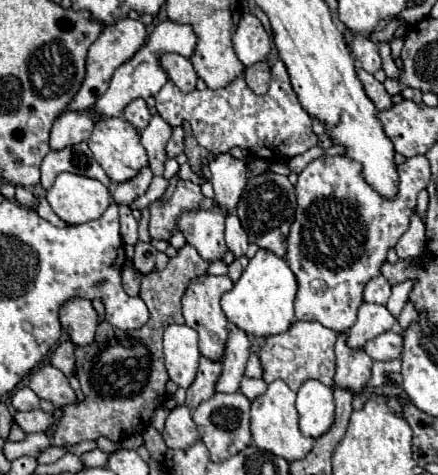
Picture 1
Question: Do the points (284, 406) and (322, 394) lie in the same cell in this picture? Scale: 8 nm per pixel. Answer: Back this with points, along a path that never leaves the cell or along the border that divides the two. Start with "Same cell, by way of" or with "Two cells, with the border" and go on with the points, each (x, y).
Two cells, with the border (297, 392), (295, 406), (298, 410), (300, 429), (302, 430), (302, 433), (304, 433), (304, 435), (313, 437), (314, 439)

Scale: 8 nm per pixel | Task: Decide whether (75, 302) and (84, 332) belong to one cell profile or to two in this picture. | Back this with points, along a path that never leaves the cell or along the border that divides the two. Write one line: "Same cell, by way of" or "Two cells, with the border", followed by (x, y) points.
Same cell, by way of (74, 319)

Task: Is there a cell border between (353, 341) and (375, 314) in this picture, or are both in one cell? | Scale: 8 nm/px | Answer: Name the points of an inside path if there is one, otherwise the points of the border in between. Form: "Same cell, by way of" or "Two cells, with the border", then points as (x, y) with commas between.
Same cell, by way of (364, 325)

